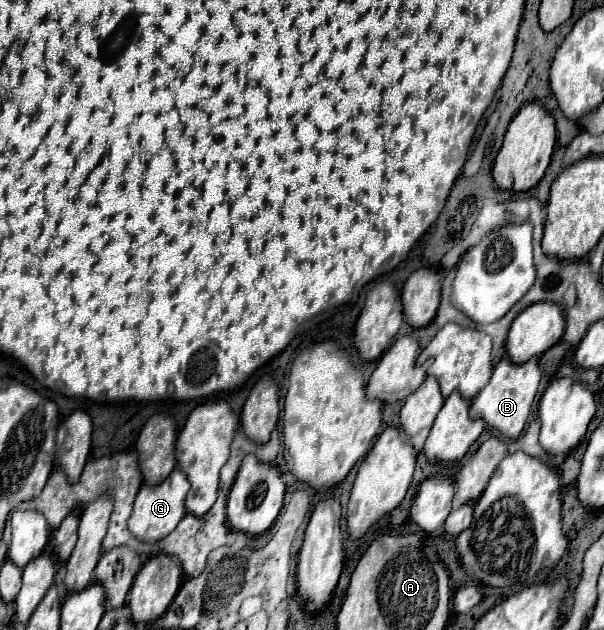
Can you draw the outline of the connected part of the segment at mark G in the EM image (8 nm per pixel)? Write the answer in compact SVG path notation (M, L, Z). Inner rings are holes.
M175 467L173 473L161 485L157 485L157 487L143 485L141 491L137 493L135 507L133 507L133 513L129 517L131 535L143 543L157 543L163 537L167 537L187 513L185 511L185 493L187 491L189 491L189 481L179 467Z

